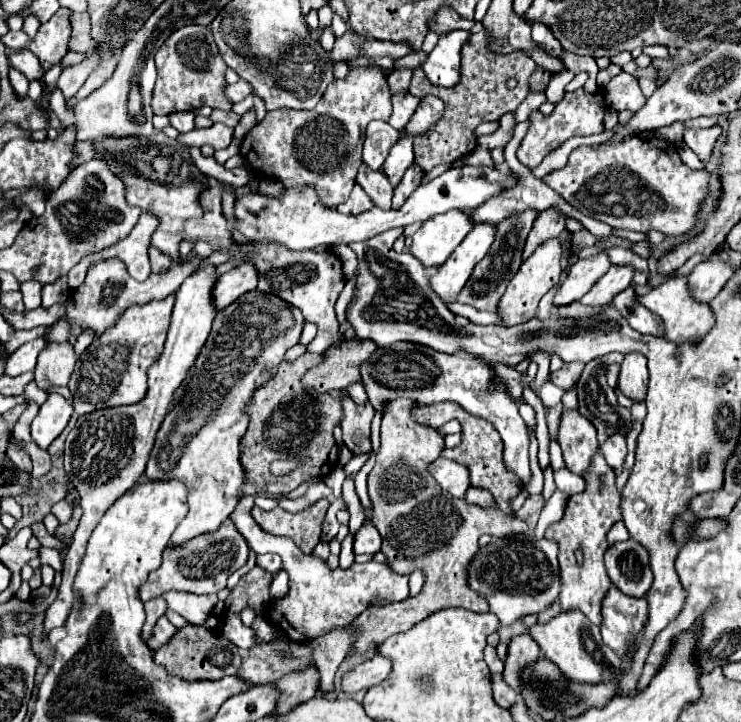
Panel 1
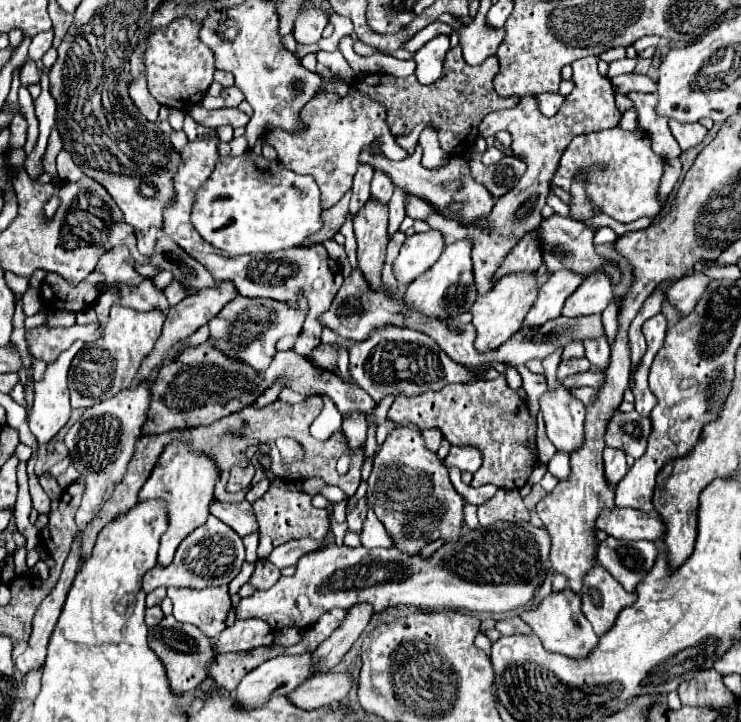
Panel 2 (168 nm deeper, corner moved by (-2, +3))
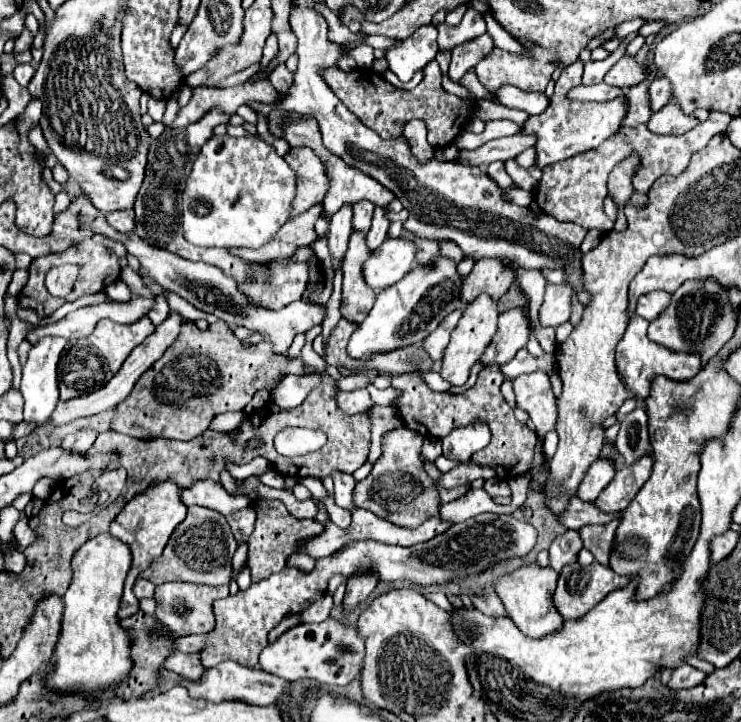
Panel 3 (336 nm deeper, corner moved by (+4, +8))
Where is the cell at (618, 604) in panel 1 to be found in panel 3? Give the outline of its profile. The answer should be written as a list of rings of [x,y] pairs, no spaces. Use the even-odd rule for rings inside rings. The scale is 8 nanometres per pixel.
[[[596,561],[588,567],[582,567],[580,563],[564,565],[558,577],[558,587],[554,591],[554,607],[558,609],[558,613],[562,613],[564,619],[578,619],[586,611],[590,611],[594,605],[598,605],[610,591],[626,587],[628,581],[630,581],[628,575],[618,575],[610,567],[604,567]]]

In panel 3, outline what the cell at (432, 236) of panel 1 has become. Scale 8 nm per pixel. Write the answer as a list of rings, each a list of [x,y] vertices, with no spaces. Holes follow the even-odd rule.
[[[386,239],[364,263],[362,275],[370,289],[378,291],[400,281],[414,267],[416,247],[412,241]]]

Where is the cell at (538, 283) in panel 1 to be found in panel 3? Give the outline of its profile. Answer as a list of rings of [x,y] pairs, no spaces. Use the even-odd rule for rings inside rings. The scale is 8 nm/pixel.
[[[482,295],[476,301],[472,301],[470,305],[466,305],[464,315],[458,321],[458,325],[454,327],[454,331],[450,335],[450,343],[442,355],[442,369],[440,369],[442,379],[446,379],[450,385],[464,385],[466,383],[472,365],[478,361],[478,357],[484,353],[486,345],[490,343],[490,339],[496,333],[496,321],[498,321],[496,317],[498,317],[496,301],[492,301],[486,295]]]

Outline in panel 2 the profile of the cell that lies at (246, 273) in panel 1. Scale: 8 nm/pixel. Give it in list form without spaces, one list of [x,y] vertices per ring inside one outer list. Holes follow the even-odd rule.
[[[216,282],[216,290],[204,290],[204,294],[190,294],[190,296],[186,296],[180,304],[172,306],[172,308],[168,310],[162,336],[158,338],[156,348],[144,358],[144,362],[142,362],[142,366],[140,366],[138,374],[136,374],[134,384],[140,382],[140,380],[144,380],[144,378],[148,378],[148,374],[150,374],[152,370],[156,370],[156,368],[164,362],[164,358],[170,354],[170,350],[172,350],[182,338],[190,336],[190,334],[196,332],[200,326],[208,324],[210,318],[218,316],[218,312],[220,312],[228,302],[232,302],[234,296],[238,296],[238,294],[236,294],[236,286],[232,286],[232,282]]]

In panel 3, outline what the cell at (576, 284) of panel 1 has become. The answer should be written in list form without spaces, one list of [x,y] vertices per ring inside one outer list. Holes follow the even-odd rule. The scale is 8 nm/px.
[[[510,309],[498,317],[498,333],[478,359],[484,367],[508,363],[528,341],[528,319],[524,309]]]

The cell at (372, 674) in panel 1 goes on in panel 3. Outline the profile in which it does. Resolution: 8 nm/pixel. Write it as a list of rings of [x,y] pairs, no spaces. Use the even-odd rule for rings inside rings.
[[[224,661],[224,663],[218,663],[216,667],[206,669],[206,673],[202,673],[202,677],[198,681],[182,679],[180,685],[186,687],[190,697],[198,697],[204,701],[218,703],[218,701],[234,699],[234,701],[246,701],[248,705],[272,705],[276,701],[276,697],[284,693],[286,681],[282,681],[282,679],[278,679],[266,671],[248,669],[248,667],[242,667],[234,661]]]

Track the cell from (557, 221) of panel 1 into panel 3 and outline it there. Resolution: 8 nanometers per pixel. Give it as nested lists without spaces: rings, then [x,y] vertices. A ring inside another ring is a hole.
[[[478,259],[470,275],[462,281],[460,301],[470,303],[478,295],[486,293],[498,301],[514,283],[514,273],[502,265],[500,259]]]

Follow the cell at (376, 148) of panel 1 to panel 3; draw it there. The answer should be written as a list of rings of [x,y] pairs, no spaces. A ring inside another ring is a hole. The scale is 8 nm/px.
[[[346,203],[338,213],[330,219],[330,231],[328,231],[328,249],[332,255],[332,267],[334,271],[342,263],[348,247],[348,239],[352,233],[352,205]]]

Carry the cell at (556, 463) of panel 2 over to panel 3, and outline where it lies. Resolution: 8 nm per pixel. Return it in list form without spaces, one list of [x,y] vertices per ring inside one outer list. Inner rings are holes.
[[[550,431],[550,433],[544,437],[544,455],[546,455],[546,459],[554,457],[556,445],[558,445],[558,435],[556,435],[554,431]]]

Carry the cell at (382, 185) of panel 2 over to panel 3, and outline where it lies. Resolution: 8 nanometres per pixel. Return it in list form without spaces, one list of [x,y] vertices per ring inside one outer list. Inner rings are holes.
[[[358,201],[352,205],[352,229],[358,233],[366,233],[370,229],[372,213],[374,213],[374,203],[370,201]]]

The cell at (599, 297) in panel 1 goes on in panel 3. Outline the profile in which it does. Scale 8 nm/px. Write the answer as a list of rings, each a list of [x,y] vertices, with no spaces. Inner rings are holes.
[[[546,285],[544,303],[538,311],[538,321],[542,327],[558,327],[570,319],[570,299],[576,293],[570,285]]]

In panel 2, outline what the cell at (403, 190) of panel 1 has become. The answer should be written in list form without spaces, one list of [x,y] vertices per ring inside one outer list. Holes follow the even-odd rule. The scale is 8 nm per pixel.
[[[396,188],[396,190],[394,190],[394,196],[392,196],[390,202],[388,202],[388,208],[390,208],[388,234],[390,234],[390,236],[398,230],[398,226],[402,224],[402,220],[404,220],[404,216],[406,216],[406,212],[404,212],[404,202],[406,202],[406,192],[400,190],[400,188]]]

